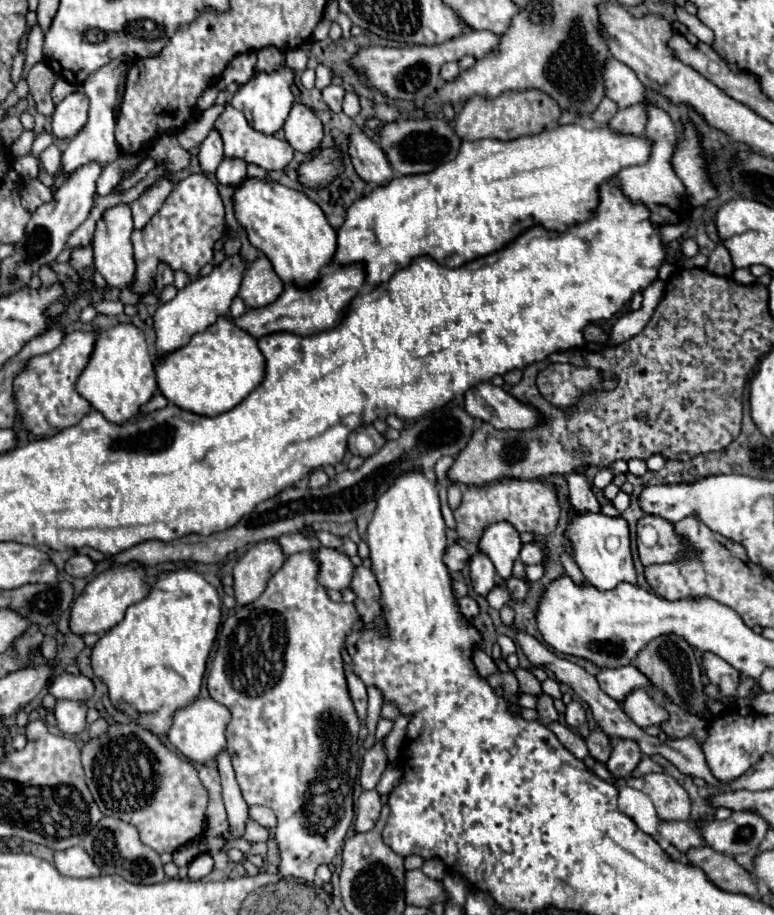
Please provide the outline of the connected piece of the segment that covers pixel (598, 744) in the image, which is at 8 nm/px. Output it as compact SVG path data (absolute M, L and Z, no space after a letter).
M600 726L590 730L590 736L588 736L586 744L588 744L588 750L590 750L592 758L596 758L600 762L608 760L610 752L612 752L612 738Z

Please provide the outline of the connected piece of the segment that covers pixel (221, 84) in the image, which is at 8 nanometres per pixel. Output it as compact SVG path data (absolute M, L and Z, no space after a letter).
M246 52L246 54L240 54L236 56L228 66L226 70L222 72L220 80L216 82L216 88L224 90L230 82L236 82L236 84L246 84L252 76L254 76L254 66L256 66L256 54L254 52Z

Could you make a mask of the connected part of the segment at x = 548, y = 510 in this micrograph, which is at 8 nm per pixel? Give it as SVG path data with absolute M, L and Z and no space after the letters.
M504 480L484 488L464 488L462 504L454 510L456 532L470 542L478 542L482 530L494 522L506 520L516 526L518 532L550 534L560 518L560 506L554 488L540 480Z

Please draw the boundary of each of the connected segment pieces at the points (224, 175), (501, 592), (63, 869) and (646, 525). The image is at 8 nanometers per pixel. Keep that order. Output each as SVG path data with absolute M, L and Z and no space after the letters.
M224 158L216 170L216 178L220 184L238 186L246 178L246 160L228 160Z
M494 586L492 592L486 596L488 604L490 604L494 610L500 610L510 598L512 598L512 592L510 592L506 586Z
M72 846L60 852L54 852L54 864L60 874L74 878L90 878L98 876L100 868L92 862L92 858L84 852L82 846Z
M644 514L638 520L636 546L644 566L670 564L688 556L688 540L674 530L674 524L652 514Z

